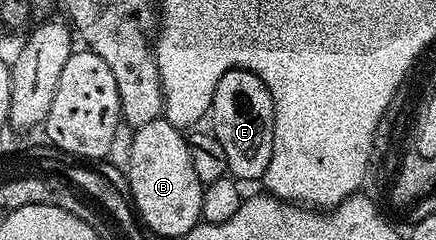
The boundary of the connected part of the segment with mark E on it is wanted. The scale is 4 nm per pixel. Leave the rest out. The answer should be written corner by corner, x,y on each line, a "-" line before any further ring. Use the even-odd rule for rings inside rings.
227,68
216,82
208,124
224,149
224,158
228,158
227,173
239,182
261,181
274,153
274,99
268,94
268,86
248,70

